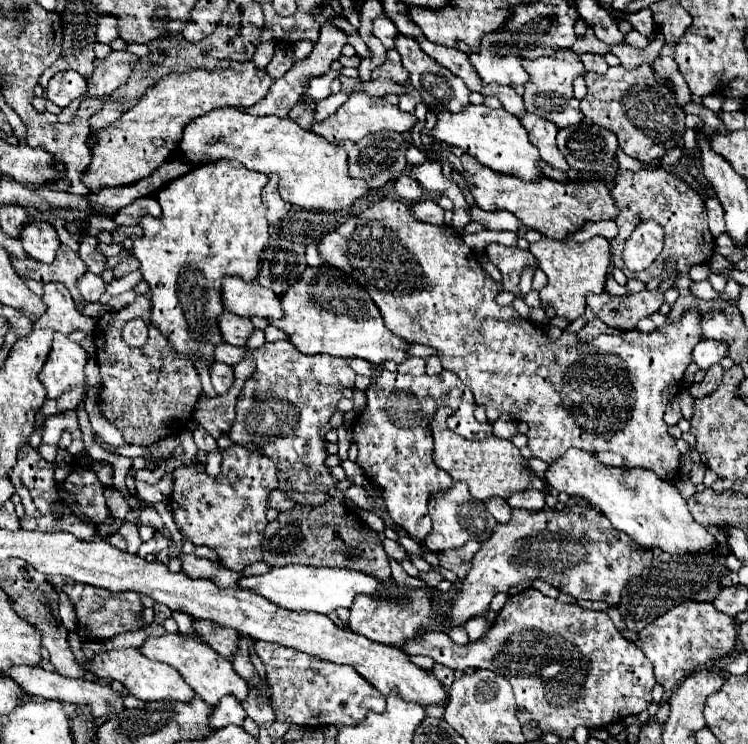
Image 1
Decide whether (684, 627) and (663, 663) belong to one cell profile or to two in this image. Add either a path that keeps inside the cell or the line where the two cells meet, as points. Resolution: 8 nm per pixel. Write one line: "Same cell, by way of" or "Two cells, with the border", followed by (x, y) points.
Same cell, by way of (679, 641), (659, 660)

